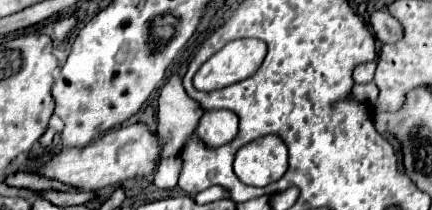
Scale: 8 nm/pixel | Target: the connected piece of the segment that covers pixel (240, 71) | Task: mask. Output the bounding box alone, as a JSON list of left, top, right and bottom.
[193,39,267,91]

